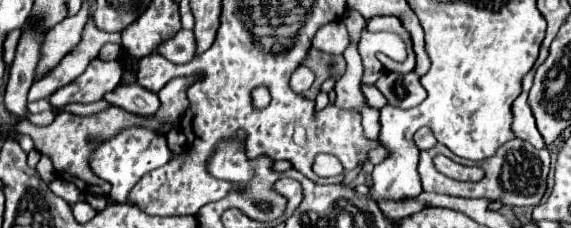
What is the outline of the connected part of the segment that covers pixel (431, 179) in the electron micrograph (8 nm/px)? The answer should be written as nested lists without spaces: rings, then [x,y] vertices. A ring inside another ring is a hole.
[[[514,138],[514,140],[506,142],[504,146],[500,146],[500,150],[496,150],[496,154],[490,156],[488,160],[472,162],[472,160],[464,160],[464,158],[452,154],[444,144],[436,144],[432,150],[420,152],[418,172],[422,178],[424,192],[440,192],[440,194],[450,194],[450,196],[460,196],[460,198],[492,198],[492,200],[500,200],[502,204],[508,204],[508,206],[538,206],[546,192],[546,178],[550,172],[550,152],[548,152],[548,148],[536,150],[528,142]],[[436,154],[444,154],[450,160],[456,160],[460,164],[468,164],[468,166],[476,164],[486,172],[486,178],[478,184],[466,184],[466,182],[452,180],[434,168],[432,160]]]

